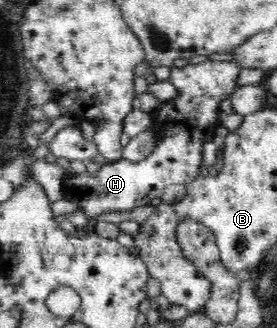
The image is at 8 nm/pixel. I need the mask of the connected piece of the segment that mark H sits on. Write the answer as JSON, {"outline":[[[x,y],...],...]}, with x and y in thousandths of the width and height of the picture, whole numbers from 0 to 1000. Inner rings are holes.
{"outline":[[[744,186],[715,195],[679,195],[661,204],[617,204],[610,250],[643,268],[643,296],[621,308],[581,314],[578,326],[545,345],[552,375],[542,399],[563,409],[578,430],[556,466],[513,491],[466,491],[448,482],[368,503],[347,527],[242,530],[220,540],[220,567],[235,588],[238,613],[267,619],[296,659],[329,683],[339,662],[368,649],[469,646],[495,631],[534,628],[556,604],[585,601],[606,561],[653,558],[671,564],[708,530],[718,530],[726,485],[722,451],[736,427],[758,427],[765,399],[783,387],[780,341],[791,335],[794,308],[816,302],[852,271],[845,244],[863,207],[827,186]]]}

